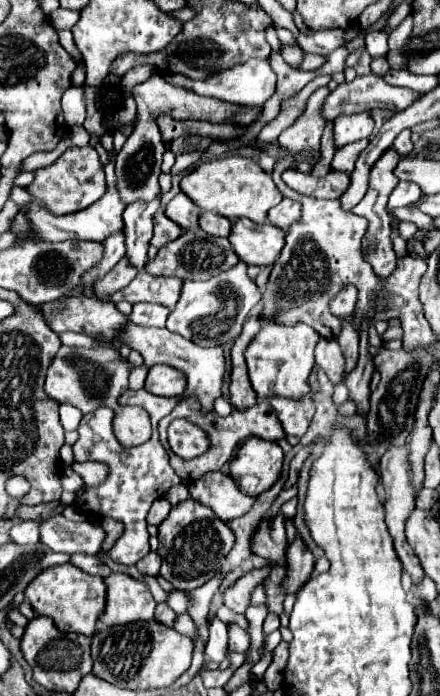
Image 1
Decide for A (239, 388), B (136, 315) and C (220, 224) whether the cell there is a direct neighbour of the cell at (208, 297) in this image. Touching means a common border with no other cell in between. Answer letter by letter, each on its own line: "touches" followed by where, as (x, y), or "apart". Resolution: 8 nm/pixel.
A: touches (242, 328)
B: touches (167, 318)
C: apart

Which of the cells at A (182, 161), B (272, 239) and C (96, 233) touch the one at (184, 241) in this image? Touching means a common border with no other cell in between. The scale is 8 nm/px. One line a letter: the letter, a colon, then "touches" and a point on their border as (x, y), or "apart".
A: apart
B: touches (233, 249)
C: apart

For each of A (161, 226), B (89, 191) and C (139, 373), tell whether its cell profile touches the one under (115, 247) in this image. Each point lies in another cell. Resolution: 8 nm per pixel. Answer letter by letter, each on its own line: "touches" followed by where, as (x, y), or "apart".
A: apart
B: apart
C: apart

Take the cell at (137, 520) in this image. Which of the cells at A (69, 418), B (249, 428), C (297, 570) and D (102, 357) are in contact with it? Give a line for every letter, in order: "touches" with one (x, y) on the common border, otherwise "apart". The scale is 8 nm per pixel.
A: touches (79, 422)
B: touches (165, 448)
C: apart
D: touches (98, 407)

